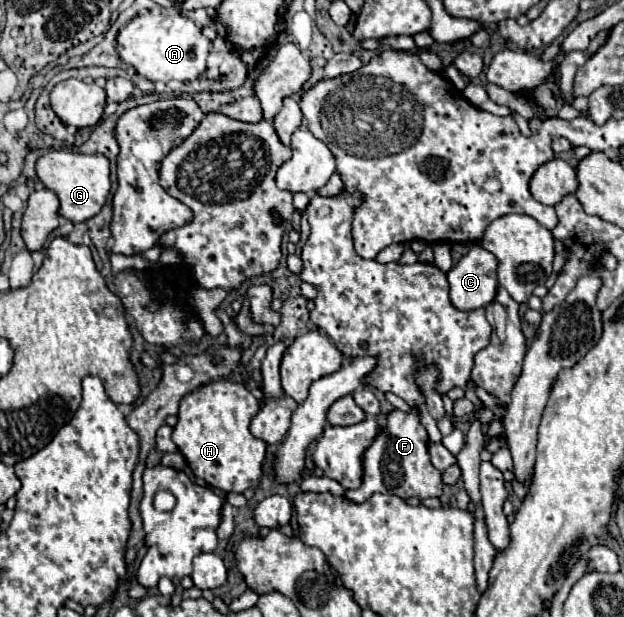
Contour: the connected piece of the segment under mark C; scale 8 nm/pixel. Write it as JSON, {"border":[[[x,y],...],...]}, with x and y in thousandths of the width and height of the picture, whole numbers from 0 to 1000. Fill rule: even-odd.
{"border":[[[758,397],[716,442],[720,481],[736,504],[780,498],[796,472],[796,420],[780,404]]]}

